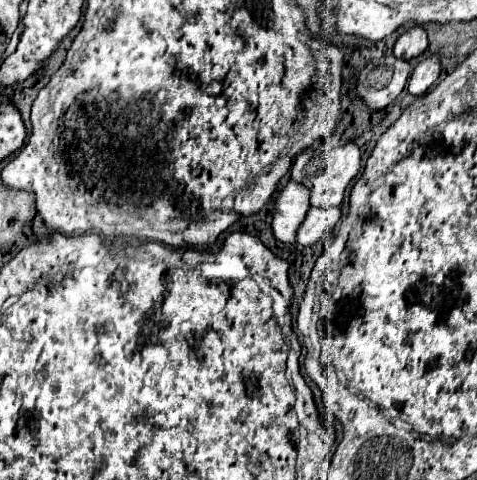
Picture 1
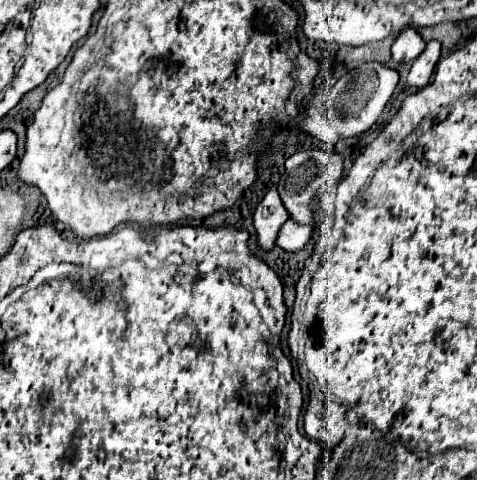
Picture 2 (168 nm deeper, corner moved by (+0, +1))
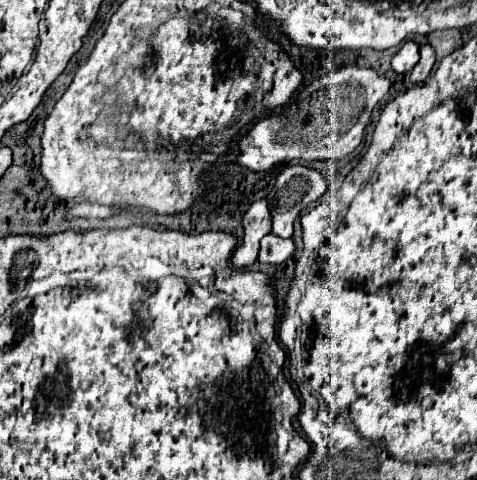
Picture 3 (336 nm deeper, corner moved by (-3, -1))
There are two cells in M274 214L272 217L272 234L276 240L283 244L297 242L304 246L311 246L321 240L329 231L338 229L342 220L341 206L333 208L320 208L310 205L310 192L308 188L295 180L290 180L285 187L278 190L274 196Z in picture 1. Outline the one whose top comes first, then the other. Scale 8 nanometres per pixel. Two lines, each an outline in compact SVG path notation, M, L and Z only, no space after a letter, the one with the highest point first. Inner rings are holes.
M290 180L274 196L272 234L283 244L296 242L296 230L303 224L310 205L308 188L295 180Z
M311 206L303 224L296 230L296 242L304 246L311 246L319 242L325 233L333 229L337 231L338 224L342 220L341 208L341 206L333 208Z

